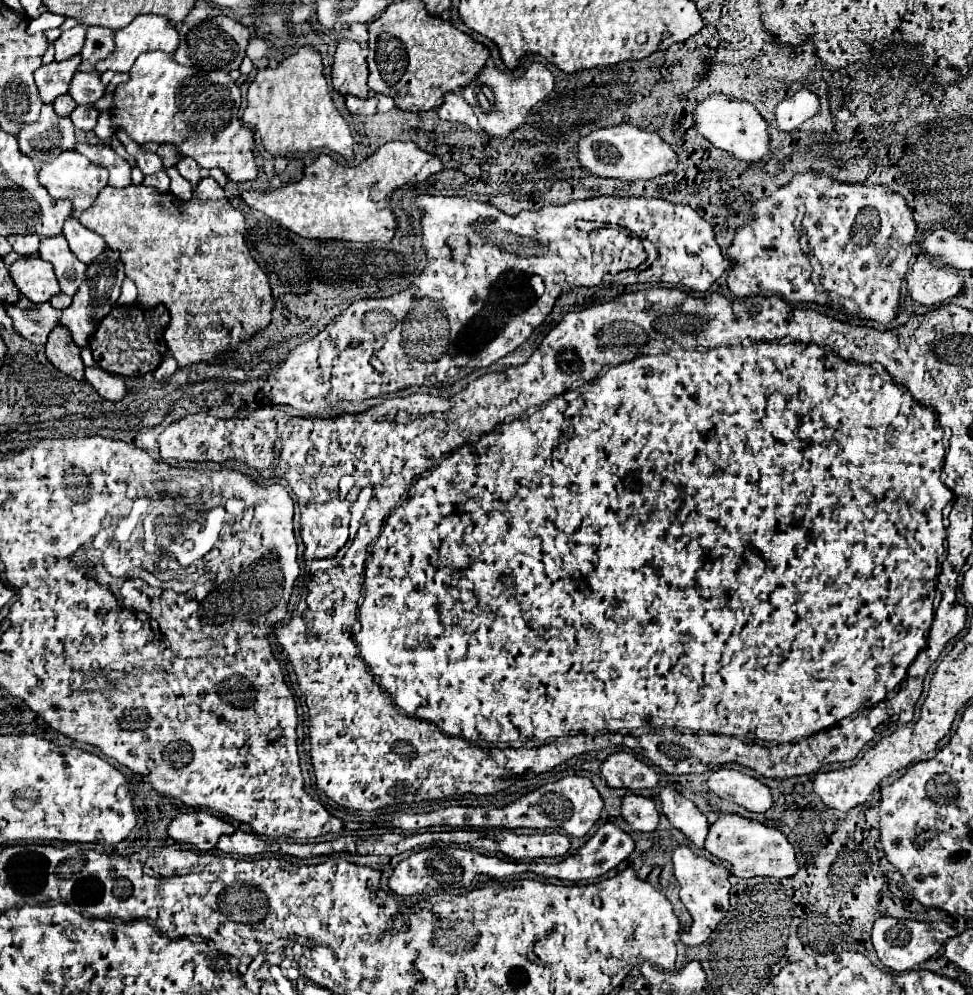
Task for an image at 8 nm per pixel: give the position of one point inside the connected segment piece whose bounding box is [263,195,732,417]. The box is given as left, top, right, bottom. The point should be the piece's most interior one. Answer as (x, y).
(486, 303)

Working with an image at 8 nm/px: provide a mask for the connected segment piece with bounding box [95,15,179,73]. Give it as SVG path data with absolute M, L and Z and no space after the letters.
M139 15L127 27L115 31L115 51L95 65L97 73L129 73L135 59L147 51L173 53L179 45L179 33L159 15Z

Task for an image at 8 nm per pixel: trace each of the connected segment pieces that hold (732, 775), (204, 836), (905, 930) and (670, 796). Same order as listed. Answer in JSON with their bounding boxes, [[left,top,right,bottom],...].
[[709,769,773,813],[169,811,235,853],[871,917,957,971],[661,789,709,849]]

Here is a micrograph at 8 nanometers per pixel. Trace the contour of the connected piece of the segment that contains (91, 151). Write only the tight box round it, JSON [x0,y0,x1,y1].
[77,143,115,171]

